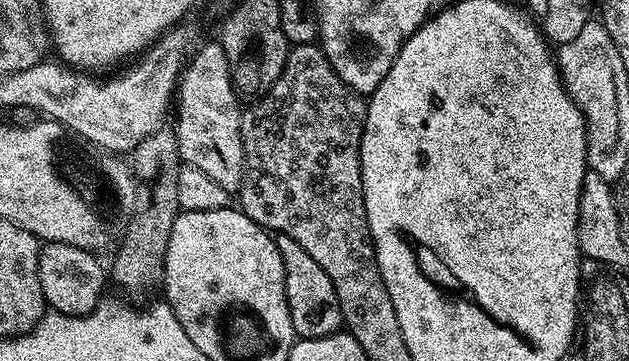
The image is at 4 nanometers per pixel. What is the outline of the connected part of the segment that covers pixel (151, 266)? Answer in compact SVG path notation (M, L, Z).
M160 128L148 138L141 140L130 155L129 165L134 177L140 183L151 185L151 202L147 202L131 218L127 226L127 235L119 246L111 266L109 262L109 278L115 281L122 297L131 304L147 304L151 297L160 293L165 268L165 252L169 248L169 232L173 232L173 220L181 213L177 200L177 176L181 159L179 145L174 129Z

